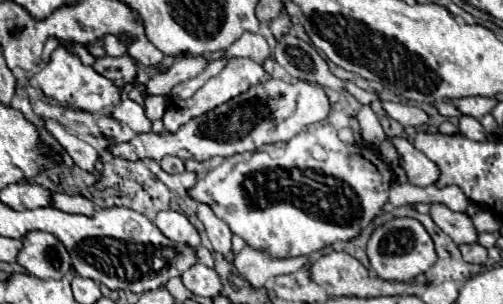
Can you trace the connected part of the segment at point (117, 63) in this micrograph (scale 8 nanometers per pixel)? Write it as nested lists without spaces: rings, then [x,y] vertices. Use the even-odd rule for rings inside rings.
[[[102,56],[102,58],[96,58],[92,68],[98,74],[114,80],[118,86],[124,86],[124,84],[134,80],[134,76],[138,72],[138,62],[130,56],[118,56],[118,58]]]

